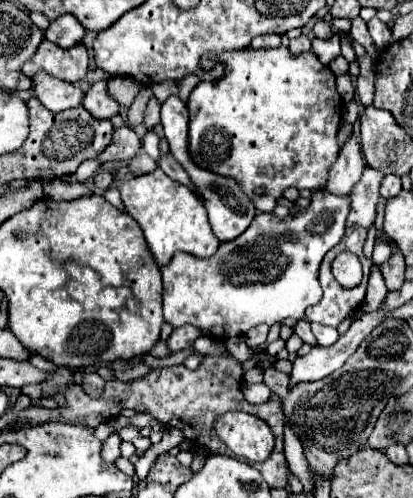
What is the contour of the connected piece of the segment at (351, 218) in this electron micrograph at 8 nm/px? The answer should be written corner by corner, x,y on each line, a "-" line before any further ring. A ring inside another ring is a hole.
370,166
364,170
360,182
348,194
348,198
352,202
352,210
348,214
346,226
362,226
368,230
374,224
376,202
380,198
378,186
380,186
382,178
384,178
384,174
380,170
374,170

